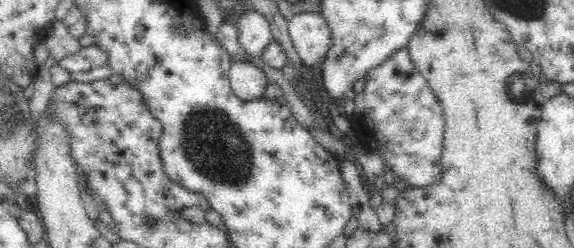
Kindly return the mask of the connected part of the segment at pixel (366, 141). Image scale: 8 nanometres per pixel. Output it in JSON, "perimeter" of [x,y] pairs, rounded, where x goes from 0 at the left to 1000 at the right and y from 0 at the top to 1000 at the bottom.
{"perimeter":[[[709,194],[688,202],[667,258],[636,306],[636,355],[617,395],[615,528],[622,573],[662,621],[671,681],[681,681],[709,754],[753,746],[770,698],[772,431],[742,319],[720,258]]]}

